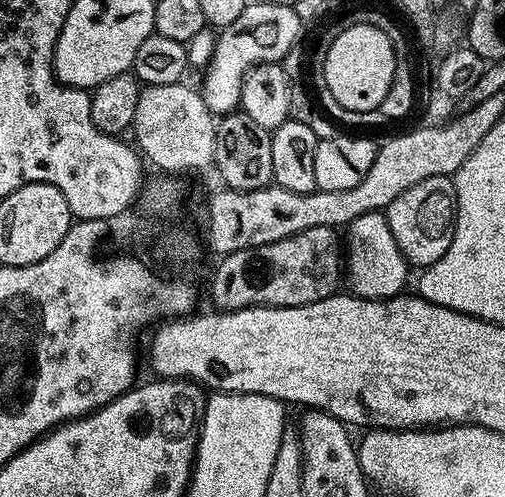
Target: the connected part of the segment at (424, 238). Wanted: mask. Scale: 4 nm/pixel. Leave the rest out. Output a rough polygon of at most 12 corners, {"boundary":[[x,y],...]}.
{"boundary":[[423,179],[384,210],[410,266],[444,255],[457,230],[457,190]]}

